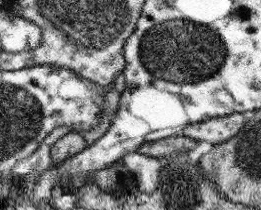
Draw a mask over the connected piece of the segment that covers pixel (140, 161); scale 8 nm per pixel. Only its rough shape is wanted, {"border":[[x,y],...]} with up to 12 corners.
{"border":[[130,151],[119,161],[137,176],[143,193],[158,190],[158,158]]}

